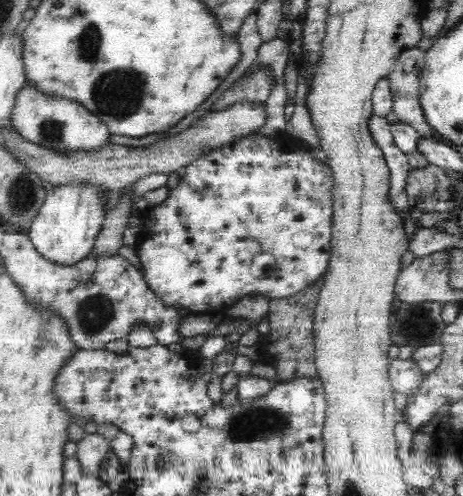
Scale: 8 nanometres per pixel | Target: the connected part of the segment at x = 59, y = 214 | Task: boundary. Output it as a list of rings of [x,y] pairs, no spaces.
[[[60,184],[48,193],[36,219],[25,230],[36,251],[50,263],[73,267],[91,257],[94,241],[104,223],[105,199],[108,192],[91,184]]]

